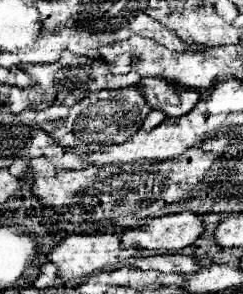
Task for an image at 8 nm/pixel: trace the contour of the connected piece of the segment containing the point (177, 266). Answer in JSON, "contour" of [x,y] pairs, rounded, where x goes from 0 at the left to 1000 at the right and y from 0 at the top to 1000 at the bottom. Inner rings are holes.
{"contour":[[[671,861],[671,867],[621,867],[621,874],[588,874],[564,881],[539,908],[556,915],[630,915],[630,922],[663,922],[663,929],[802,929],[811,915],[827,915],[827,901],[811,895],[802,874],[786,867],[745,867],[745,861]]]}

